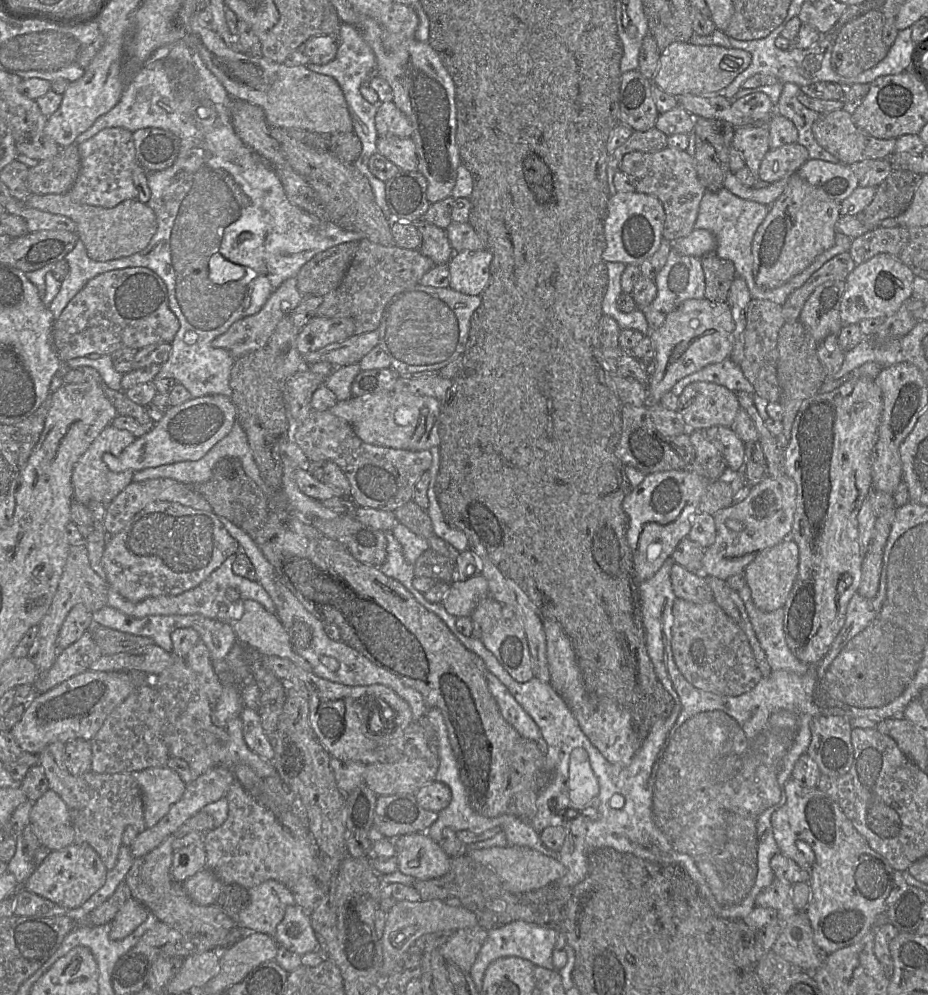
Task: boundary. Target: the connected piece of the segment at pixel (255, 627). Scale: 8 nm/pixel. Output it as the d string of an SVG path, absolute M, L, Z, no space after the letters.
M245 600L242 609L242 616L239 619L234 619L230 623L238 642L246 645L254 653L259 653L262 656L287 658L306 672L312 672L311 664L296 653L292 647L290 635L284 629L275 613L268 612L260 603L254 600Z

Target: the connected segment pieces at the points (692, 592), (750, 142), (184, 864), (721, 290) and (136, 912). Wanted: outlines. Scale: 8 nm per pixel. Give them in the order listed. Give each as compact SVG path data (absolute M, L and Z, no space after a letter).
M674 563L670 578L676 597L697 604L714 600L713 592L703 574L690 572L685 567Z
M756 123L752 126L736 128L732 147L743 154L746 166L753 176L759 179L760 164L770 149L767 123Z
M190 844L174 852L171 875L176 883L183 883L206 868L207 856L204 847Z
M715 251L702 256L705 275L705 298L712 302L727 302L729 289L736 277L734 264L720 258Z
M129 898L110 922L110 938L114 941L124 939L147 919L149 913L138 900Z

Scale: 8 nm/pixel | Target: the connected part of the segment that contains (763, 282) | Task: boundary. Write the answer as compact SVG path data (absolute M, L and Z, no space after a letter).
M797 173L788 178L783 193L769 206L768 214L756 230L752 242L753 276L762 289L773 289L788 282L807 268L817 256L834 245L840 203L821 198Z

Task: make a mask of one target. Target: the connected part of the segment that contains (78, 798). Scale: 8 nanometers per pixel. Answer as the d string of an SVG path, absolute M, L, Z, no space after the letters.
M62 742L49 744L38 754L39 765L44 769L49 789L57 793L67 805L74 829L74 843L91 846L99 855L106 869L111 870L117 863L125 828L132 825L137 829L138 833L147 828L144 820L142 792L131 773L109 774L88 771L79 776L71 775L64 765L64 750L65 744Z

